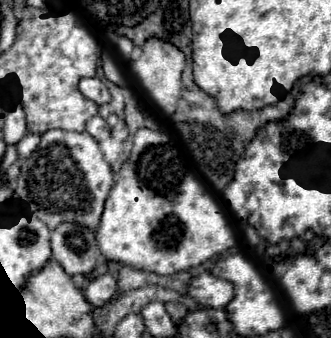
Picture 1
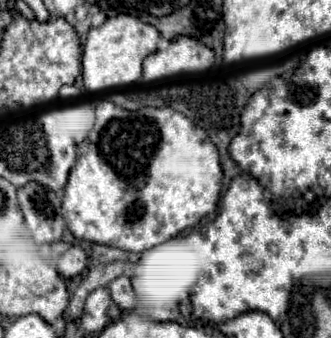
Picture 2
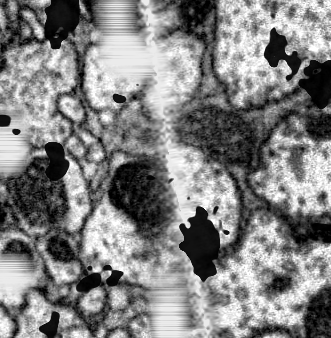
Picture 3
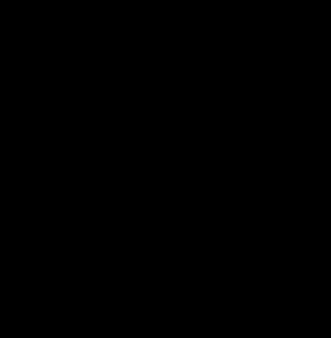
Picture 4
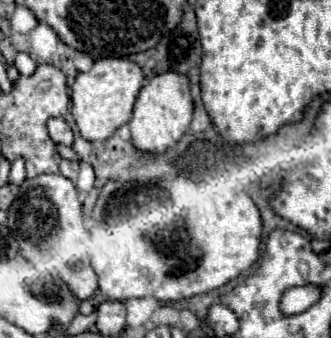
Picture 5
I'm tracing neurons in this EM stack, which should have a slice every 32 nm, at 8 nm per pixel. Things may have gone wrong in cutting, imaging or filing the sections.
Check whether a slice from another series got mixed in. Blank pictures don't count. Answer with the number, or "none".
none

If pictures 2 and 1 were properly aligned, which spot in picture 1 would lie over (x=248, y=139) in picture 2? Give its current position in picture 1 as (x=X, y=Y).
(x=247, y=188)

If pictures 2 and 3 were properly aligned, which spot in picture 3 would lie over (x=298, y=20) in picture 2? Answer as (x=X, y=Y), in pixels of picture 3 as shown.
(x=293, y=10)

